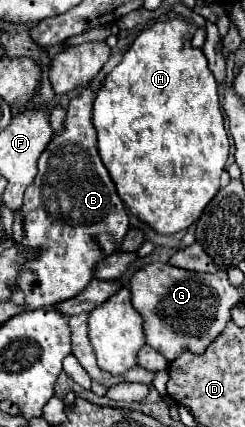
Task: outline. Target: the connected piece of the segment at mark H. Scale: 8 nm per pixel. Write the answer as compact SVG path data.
M169 19L165 23L159 21L153 27L145 29L133 41L133 45L129 47L129 51L123 55L121 63L107 75L105 85L99 89L99 93L95 97L95 103L93 103L93 125L97 129L97 149L99 149L99 157L101 157L103 165L107 167L107 171L109 171L109 175L111 175L115 187L117 187L117 193L119 193L121 201L125 203L125 207L135 217L139 217L143 223L147 223L159 235L173 235L173 233L185 231L189 225L193 225L201 217L205 205L219 191L219 177L221 177L221 173L225 169L225 163L227 163L227 157L229 157L229 139L227 139L225 119L223 119L221 105L219 105L217 83L215 83L213 73L207 67L207 59L205 59L203 51L191 47L191 43L189 43L191 37L193 37L193 33L195 33L195 27L193 25L187 25L181 19Z

